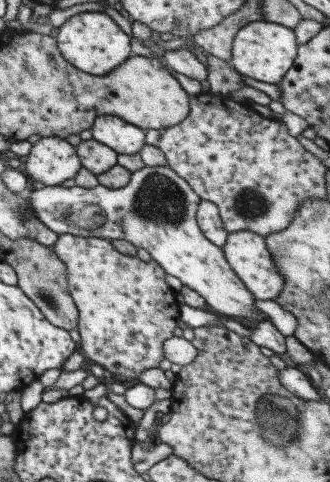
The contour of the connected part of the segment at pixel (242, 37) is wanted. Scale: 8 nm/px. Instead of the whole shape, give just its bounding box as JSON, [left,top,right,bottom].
[231,21,297,84]

